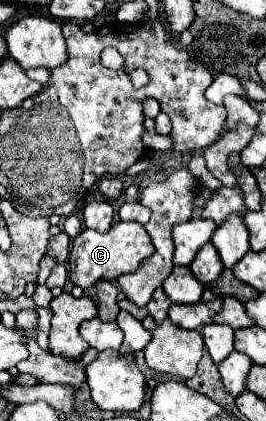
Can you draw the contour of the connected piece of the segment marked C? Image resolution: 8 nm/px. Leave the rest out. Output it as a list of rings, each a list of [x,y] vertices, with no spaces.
[[[120,221],[120,223],[112,225],[112,229],[108,233],[104,233],[104,235],[96,233],[92,229],[84,229],[72,241],[70,257],[76,257],[76,265],[70,271],[70,279],[72,279],[74,285],[78,285],[82,289],[92,287],[100,279],[114,281],[116,277],[120,277],[124,273],[136,271],[140,261],[150,257],[152,251],[154,251],[154,245],[152,245],[150,237],[146,235],[146,229],[136,221],[126,221],[126,223]]]

